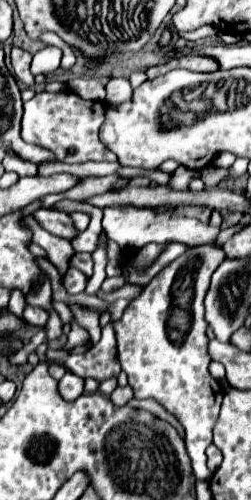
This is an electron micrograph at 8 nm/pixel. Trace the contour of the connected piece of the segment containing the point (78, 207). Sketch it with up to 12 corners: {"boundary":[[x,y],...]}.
{"boundary":[[65,199],[53,206],[90,215],[87,229],[71,241],[76,252],[92,254],[100,244],[102,209]]}

